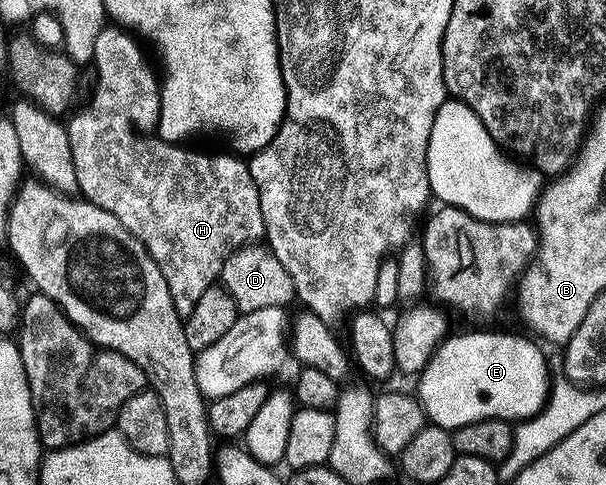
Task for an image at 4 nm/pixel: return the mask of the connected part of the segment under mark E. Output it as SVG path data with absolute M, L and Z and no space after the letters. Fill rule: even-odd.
M507 332L454 336L443 341L417 380L417 399L434 427L458 430L486 420L522 422L532 420L547 405L553 375L547 369L546 354L534 339L510 336ZM534 396L536 405L531 404Z

